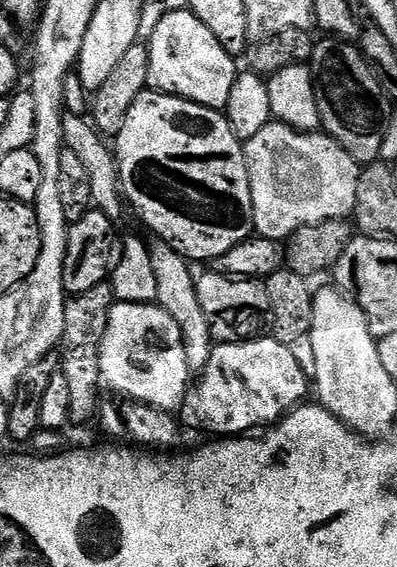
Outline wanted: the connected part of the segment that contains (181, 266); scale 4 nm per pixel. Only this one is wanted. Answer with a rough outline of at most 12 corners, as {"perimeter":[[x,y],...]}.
{"perimeter":[[163,242],[150,251],[156,303],[182,332],[189,373],[214,341],[193,265]]}

